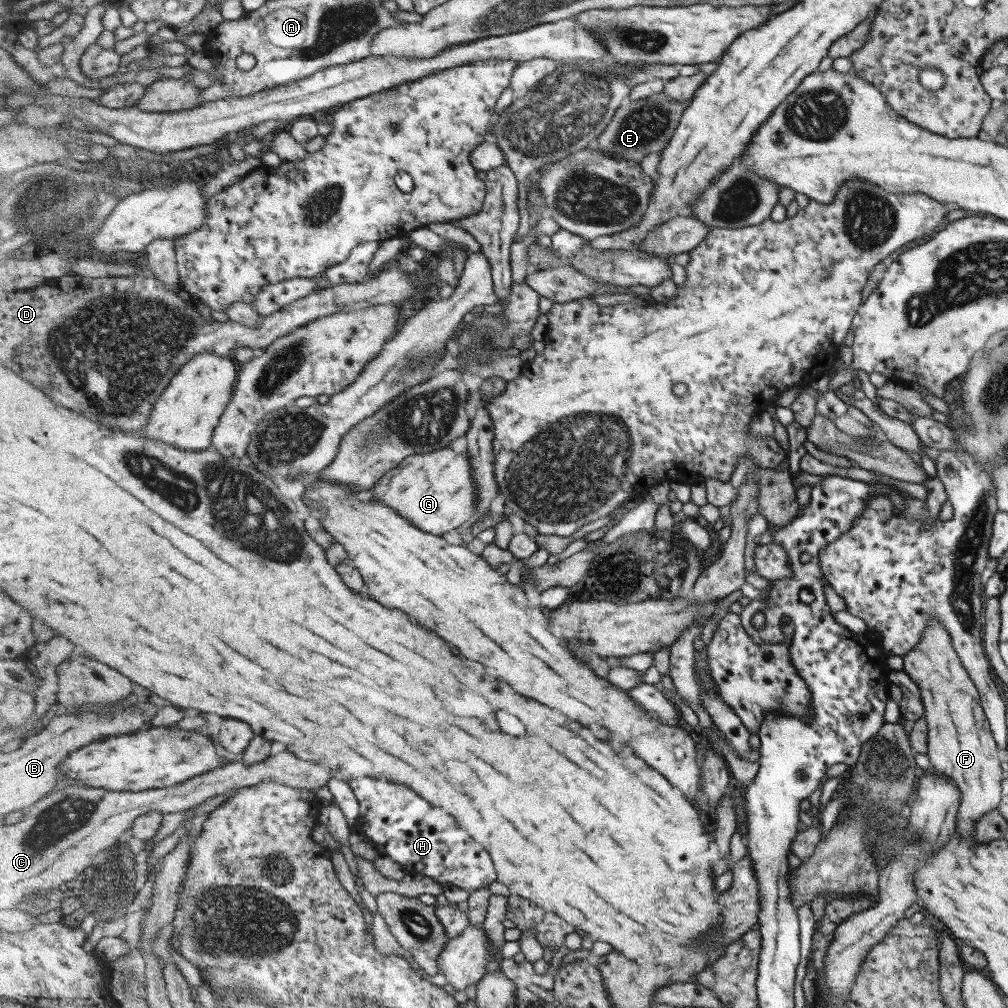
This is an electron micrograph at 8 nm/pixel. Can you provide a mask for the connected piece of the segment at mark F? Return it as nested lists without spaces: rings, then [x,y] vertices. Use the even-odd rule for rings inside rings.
[[[929,619],[921,640],[917,642],[914,648],[905,655],[900,656],[903,660],[902,672],[905,673],[919,689],[922,708],[924,713],[922,717],[926,722],[926,755],[929,758],[929,763],[933,768],[933,772],[938,775],[950,778],[954,785],[961,793],[960,803],[957,809],[957,818],[959,820],[969,820],[973,822],[986,812],[998,806],[1000,801],[1000,780],[1002,771],[1000,768],[1001,758],[996,749],[995,741],[990,733],[988,720],[980,706],[977,690],[971,684],[971,679],[957,654],[951,648],[951,638],[945,632],[945,627],[941,626],[937,619]]]

